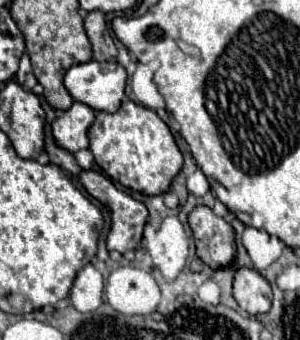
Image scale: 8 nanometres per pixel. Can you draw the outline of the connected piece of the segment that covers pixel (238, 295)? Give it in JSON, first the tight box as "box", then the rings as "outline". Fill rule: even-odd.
{"box":[234,268,272,316],"outline":[[[250,268],[236,270],[234,276],[234,298],[242,310],[252,316],[264,314],[272,306],[272,288],[260,272]]]}

